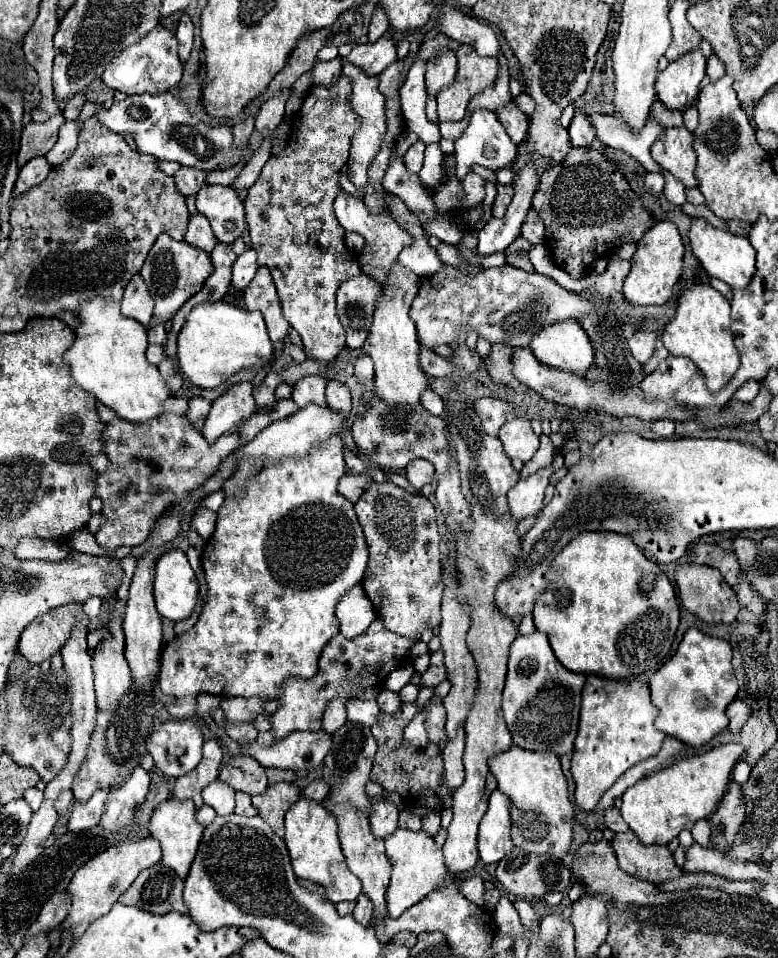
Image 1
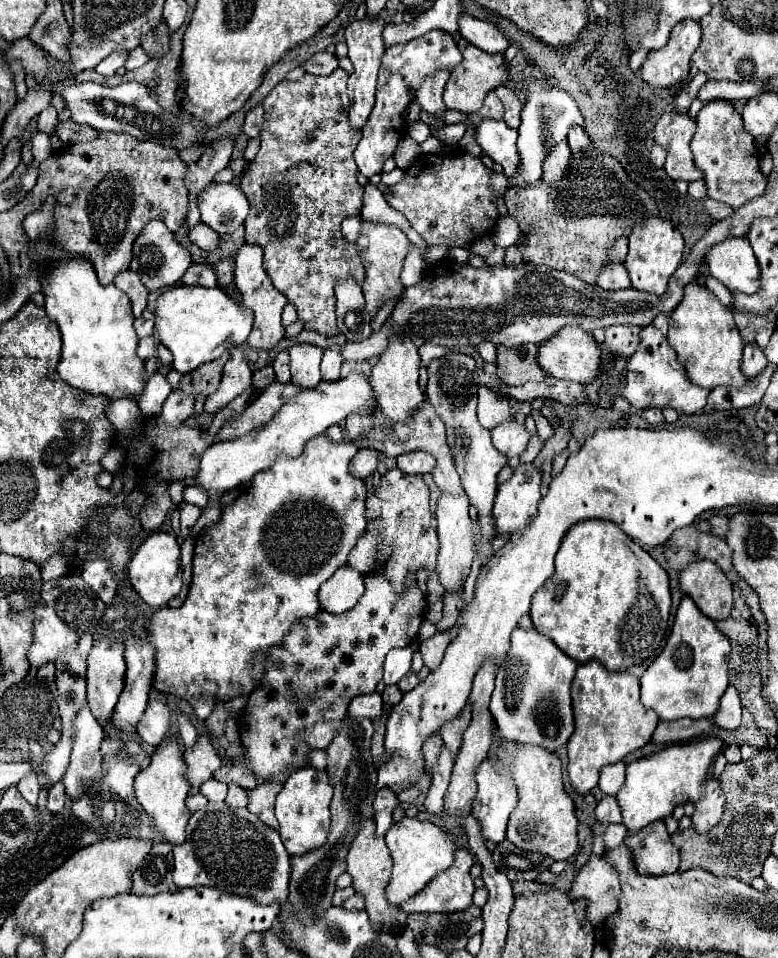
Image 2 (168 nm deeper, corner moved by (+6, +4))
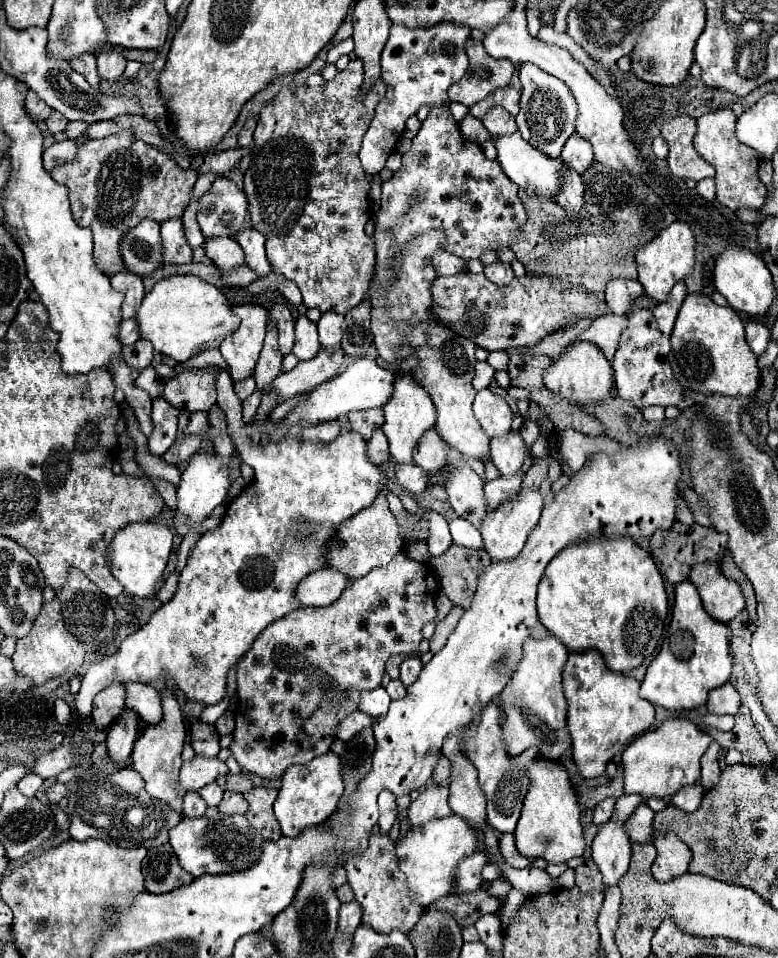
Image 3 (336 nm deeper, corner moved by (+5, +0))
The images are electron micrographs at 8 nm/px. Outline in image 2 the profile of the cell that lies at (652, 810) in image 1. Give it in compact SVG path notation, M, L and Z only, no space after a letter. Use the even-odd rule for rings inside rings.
M704 738L688 744L672 744L666 750L660 750L658 754L628 764L626 782L616 796L618 806L622 810L624 826L632 832L638 832L642 830L642 826L648 826L650 822L664 820L680 804L686 802L696 804L704 794L706 774L714 764L714 758L720 754L722 746L724 744L720 738Z

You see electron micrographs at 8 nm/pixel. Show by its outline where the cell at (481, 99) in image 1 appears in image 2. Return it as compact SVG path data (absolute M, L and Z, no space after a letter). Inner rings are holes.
M488 92L486 98L484 98L482 108L478 112L470 114L468 118L470 118L472 124L478 122L478 118L494 118L494 120L500 120L502 118L502 102L500 102L500 98L494 92Z

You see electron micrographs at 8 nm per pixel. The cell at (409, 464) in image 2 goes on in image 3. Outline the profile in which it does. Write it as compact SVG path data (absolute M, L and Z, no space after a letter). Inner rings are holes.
M431 428L419 440L419 446L415 450L415 464L433 474L447 464L447 456L449 456L449 444L437 434L435 428Z

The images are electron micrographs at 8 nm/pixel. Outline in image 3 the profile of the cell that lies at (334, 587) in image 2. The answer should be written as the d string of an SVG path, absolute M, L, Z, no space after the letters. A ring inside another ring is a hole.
M315 570L315 574L307 574L299 582L295 598L301 602L301 606L329 606L329 602L335 602L335 598L339 598L347 582L347 576L339 574L337 570Z

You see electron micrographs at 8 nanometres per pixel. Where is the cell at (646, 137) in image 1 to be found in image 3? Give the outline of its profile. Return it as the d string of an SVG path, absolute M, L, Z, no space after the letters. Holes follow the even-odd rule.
M523 62L519 66L519 80L521 80L521 110L519 110L519 132L523 140L533 144L535 148L543 150L545 154L559 156L565 140L575 133L577 119L577 105L569 88L557 80L555 76L547 74L539 66L531 62Z

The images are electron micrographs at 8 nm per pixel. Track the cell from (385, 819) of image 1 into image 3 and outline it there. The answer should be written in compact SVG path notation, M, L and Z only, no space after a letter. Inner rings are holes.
M389 790L379 792L379 828L383 834L387 834L397 818L397 804L395 796Z

